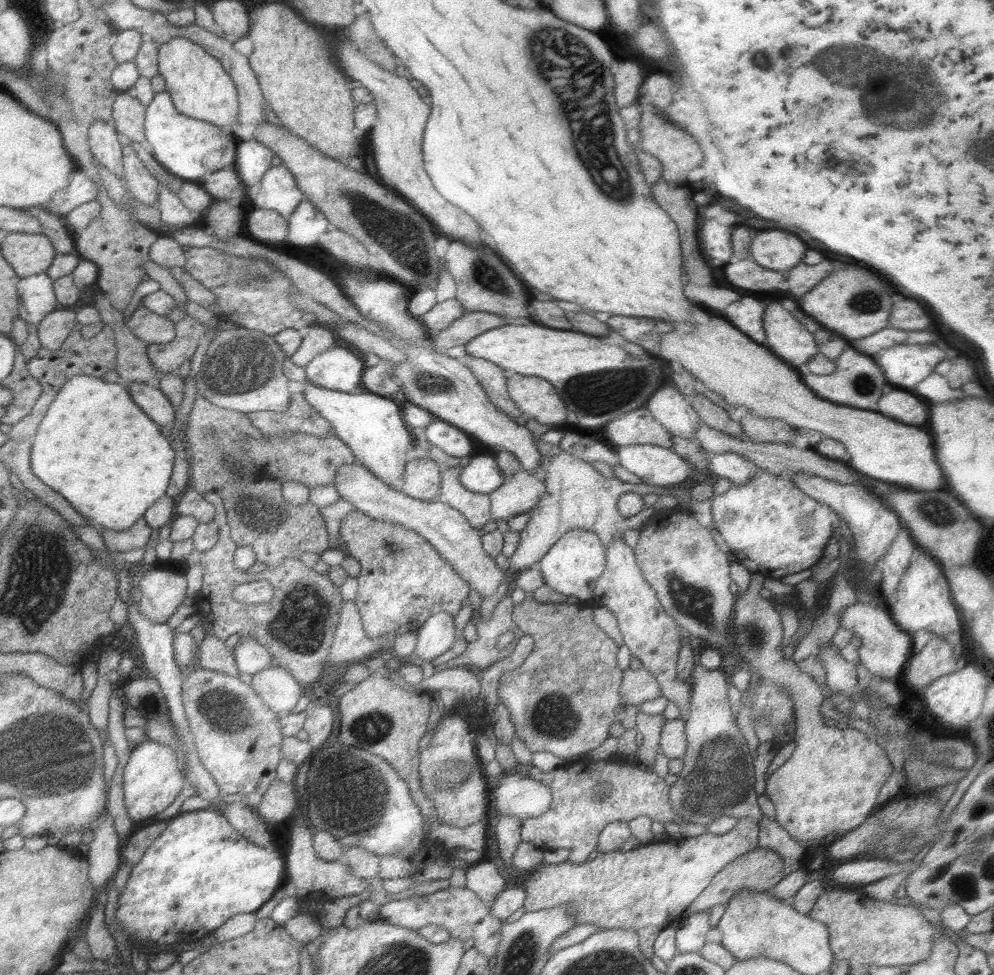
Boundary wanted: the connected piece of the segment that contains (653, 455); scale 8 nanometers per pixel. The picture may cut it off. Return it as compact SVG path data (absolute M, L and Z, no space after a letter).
M651 444L621 446L615 448L615 452L619 464L649 486L677 486L693 470L693 466L673 450Z

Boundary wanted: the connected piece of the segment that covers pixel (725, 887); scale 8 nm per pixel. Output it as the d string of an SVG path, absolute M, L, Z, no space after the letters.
M755 848L739 858L735 858L731 864L723 866L715 876L713 880L709 882L709 886L695 898L695 902L689 904L689 908L685 910L685 914L695 914L695 912L703 912L703 910L709 910L717 904L725 904L729 902L729 898L733 894L737 894L739 890L751 890L751 892L765 892L769 888L773 888L781 878L783 878L783 868L787 866L787 862L783 862L777 854L773 854L771 850L767 848Z

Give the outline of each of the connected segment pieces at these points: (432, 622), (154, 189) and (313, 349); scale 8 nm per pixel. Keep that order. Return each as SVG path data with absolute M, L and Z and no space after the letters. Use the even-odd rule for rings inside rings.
M441 612L423 622L423 626L417 632L417 646L415 646L415 658L421 658L425 662L431 662L439 654L453 648L455 638L455 624L453 614Z
M119 136L119 142L123 146L123 172L125 172L125 188L127 192L149 206L157 204L157 194L161 182L153 178L153 174L147 170L147 166L141 162L137 152L131 146L131 140L125 136Z
M309 324L307 328L299 330L299 336L301 336L301 344L297 348L297 352L293 356L289 356L289 362L297 368L305 368L315 356L327 352L333 348L333 332L323 328L323 326L315 326L315 324Z

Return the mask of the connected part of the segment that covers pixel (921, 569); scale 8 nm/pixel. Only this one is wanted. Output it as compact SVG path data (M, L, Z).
M915 546L915 560L911 566L907 566L903 578L899 580L895 604L889 610L893 622L905 630L907 634L913 634L917 630L927 630L943 640L957 640L959 638L959 610L955 606L955 600L951 598L951 588L947 584L947 578L943 574L943 566L939 560L933 560L927 552L923 552L919 546Z

